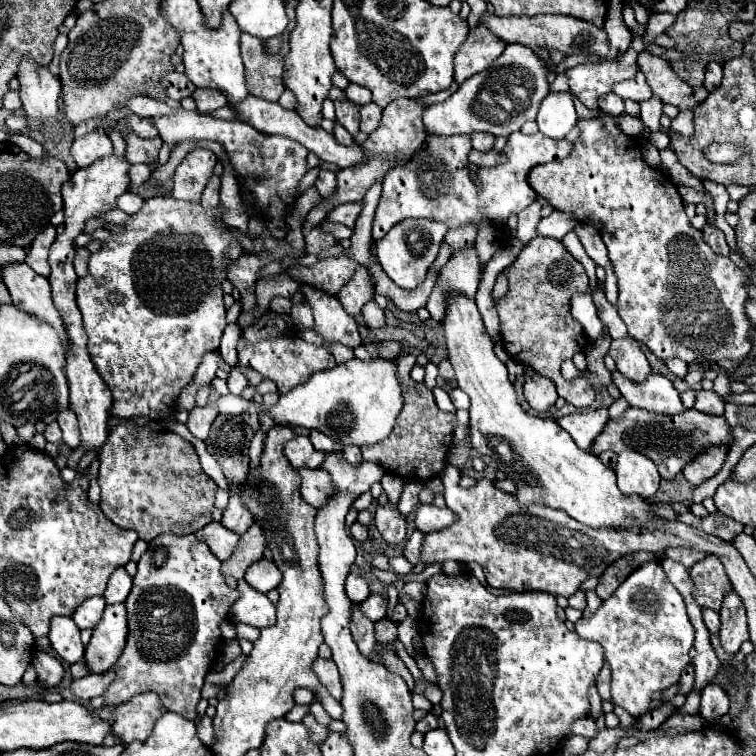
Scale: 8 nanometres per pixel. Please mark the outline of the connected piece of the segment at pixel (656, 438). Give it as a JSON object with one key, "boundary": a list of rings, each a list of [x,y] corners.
{"boundary":[[[627,408],[627,412],[621,418],[607,422],[605,430],[595,440],[595,452],[601,454],[605,450],[613,450],[615,454],[619,454],[623,450],[637,450],[657,464],[659,474],[665,480],[673,480],[685,468],[685,464],[695,460],[695,456],[707,452],[709,446],[729,448],[731,442],[733,442],[733,432],[725,416],[703,414],[695,408],[685,410],[677,416],[663,416],[641,408]]]}

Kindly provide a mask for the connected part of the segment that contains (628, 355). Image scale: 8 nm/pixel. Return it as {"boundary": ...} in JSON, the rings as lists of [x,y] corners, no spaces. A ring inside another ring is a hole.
{"boundary":[[[631,336],[613,340],[609,354],[615,358],[617,370],[633,382],[643,382],[645,376],[651,372],[649,362],[643,350],[639,348],[639,342],[633,340]]]}

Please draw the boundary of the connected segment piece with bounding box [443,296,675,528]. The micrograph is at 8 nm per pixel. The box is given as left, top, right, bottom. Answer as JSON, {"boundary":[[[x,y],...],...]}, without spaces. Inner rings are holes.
{"boundary":[[[453,296],[449,300],[447,306],[447,316],[443,320],[443,328],[445,328],[445,342],[447,342],[447,352],[449,352],[449,362],[455,368],[457,374],[457,382],[459,388],[465,390],[471,398],[471,448],[477,450],[481,456],[493,456],[495,454],[495,446],[499,446],[501,442],[507,442],[511,452],[513,452],[513,460],[511,460],[511,480],[515,484],[525,484],[527,490],[517,490],[517,500],[521,504],[545,504],[551,508],[561,508],[565,510],[571,518],[575,518],[581,524],[587,524],[591,528],[621,528],[625,524],[639,524],[645,526],[645,522],[653,520],[651,510],[655,510],[659,514],[659,518],[663,520],[675,520],[675,512],[669,508],[669,504],[649,504],[639,496],[627,496],[617,488],[615,482],[615,472],[613,468],[605,466],[595,454],[581,450],[575,440],[571,438],[569,432],[565,432],[555,420],[551,418],[535,418],[531,414],[527,414],[519,402],[517,402],[517,392],[515,386],[509,382],[507,378],[507,368],[505,364],[495,356],[493,346],[495,342],[489,338],[481,314],[475,306],[475,300],[469,300],[465,296]]]}

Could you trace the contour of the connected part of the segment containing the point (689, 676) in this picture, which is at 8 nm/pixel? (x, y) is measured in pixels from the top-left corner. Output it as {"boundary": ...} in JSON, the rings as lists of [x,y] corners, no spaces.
{"boundary":[[[689,664],[685,670],[683,670],[683,674],[681,674],[681,680],[679,680],[679,694],[689,694],[691,690],[693,690],[693,684],[695,684],[695,674],[693,674],[693,666]]]}

